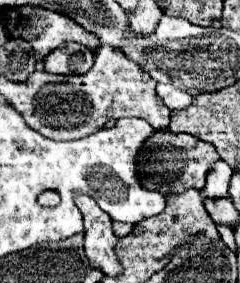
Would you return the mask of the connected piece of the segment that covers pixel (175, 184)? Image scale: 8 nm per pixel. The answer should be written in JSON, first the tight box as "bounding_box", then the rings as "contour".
{"bounding_box":[139,132,221,194],"contour":[[[155,132],[143,146],[139,158],[139,174],[145,188],[157,188],[163,194],[169,192],[183,192],[187,188],[201,190],[205,186],[207,172],[213,164],[221,160],[215,152],[213,144],[199,140],[191,134],[173,134],[173,132]]]}

